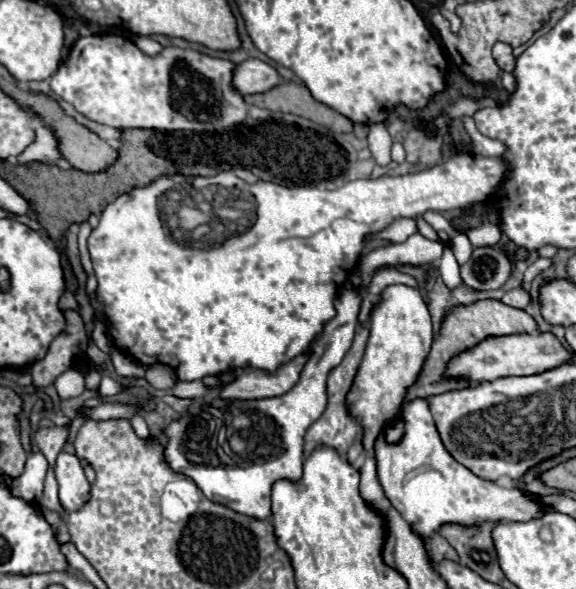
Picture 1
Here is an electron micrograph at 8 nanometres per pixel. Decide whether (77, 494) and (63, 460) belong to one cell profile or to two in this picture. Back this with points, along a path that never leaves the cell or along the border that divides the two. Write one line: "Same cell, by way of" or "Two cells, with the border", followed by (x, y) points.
Same cell, by way of (66, 483)

